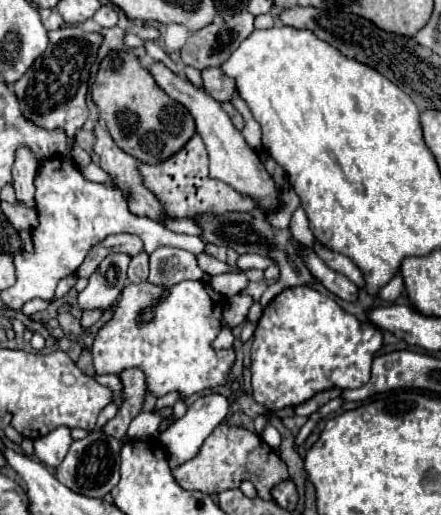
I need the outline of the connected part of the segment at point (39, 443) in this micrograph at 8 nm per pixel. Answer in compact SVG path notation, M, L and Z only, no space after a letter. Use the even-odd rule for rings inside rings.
M57 427L49 435L35 439L35 455L47 467L57 467L63 461L71 443L73 443L71 429L69 427Z

